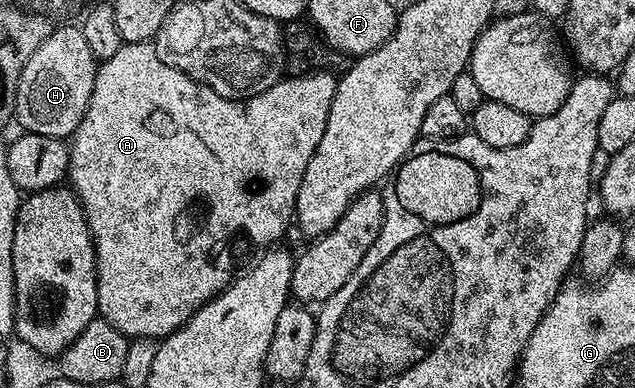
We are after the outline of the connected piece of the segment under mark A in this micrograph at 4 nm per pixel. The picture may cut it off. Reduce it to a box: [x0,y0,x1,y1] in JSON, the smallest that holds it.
[67,41,336,341]

